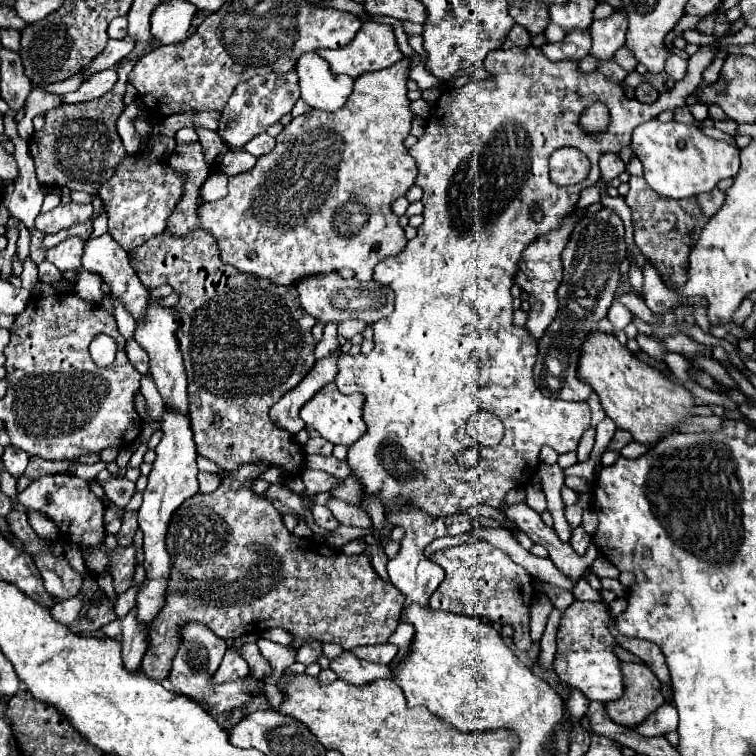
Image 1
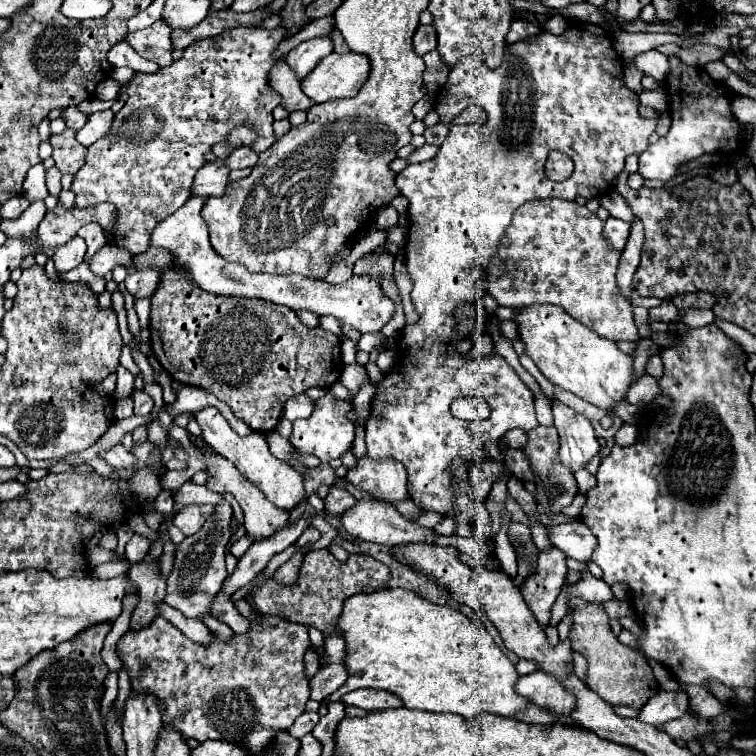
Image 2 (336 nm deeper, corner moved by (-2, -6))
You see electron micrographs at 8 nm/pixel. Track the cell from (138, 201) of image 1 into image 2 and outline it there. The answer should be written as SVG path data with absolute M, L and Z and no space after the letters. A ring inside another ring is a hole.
M232 28L220 36L200 40L192 48L184 50L184 56L162 68L152 76L136 74L128 84L128 100L124 108L114 114L112 128L98 142L88 146L86 164L74 176L76 206L92 206L100 202L112 202L120 212L120 224L106 232L112 244L124 244L132 254L144 254L148 250L148 240L152 228L176 212L188 198L194 174L206 164L204 154L212 150L216 142L228 138L234 126L248 124L256 132L254 144L250 148L260 154L268 150L274 142L272 130L272 110L278 106L278 96L268 88L268 72L272 68L272 52L284 38L284 28L262 30L262 28Z

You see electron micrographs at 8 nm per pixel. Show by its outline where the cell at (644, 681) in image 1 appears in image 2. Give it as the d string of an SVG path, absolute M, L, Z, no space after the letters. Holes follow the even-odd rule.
M570 598L568 604L570 604L568 616L572 618L572 628L568 638L572 642L572 650L580 652L588 662L588 672L586 672L588 688L592 688L612 706L622 704L630 708L642 708L650 700L650 696L654 696L658 690L658 682L644 654L618 642L618 638L610 630L610 618L604 610L604 604L586 602L582 598Z

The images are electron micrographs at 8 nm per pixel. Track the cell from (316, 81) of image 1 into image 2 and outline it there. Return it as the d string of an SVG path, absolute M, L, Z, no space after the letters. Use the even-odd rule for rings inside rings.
M320 36L320 38L312 38L302 42L300 46L296 46L294 50L290 50L286 54L286 62L290 64L290 68L294 68L294 72L300 76L300 80L314 68L314 64L332 54L332 40L330 36Z

